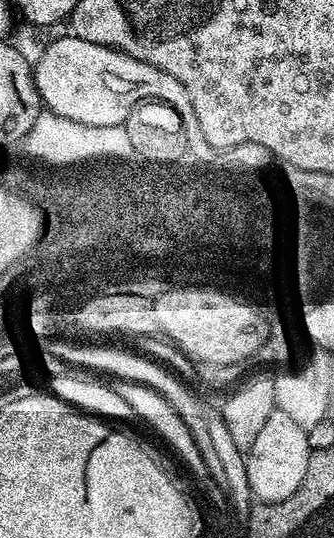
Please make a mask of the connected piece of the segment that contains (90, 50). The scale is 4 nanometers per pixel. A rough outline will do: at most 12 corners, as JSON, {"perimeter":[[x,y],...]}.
{"perimeter":[[54,39],[32,79],[47,109],[123,127],[139,103],[193,121],[174,76],[112,46]]}

